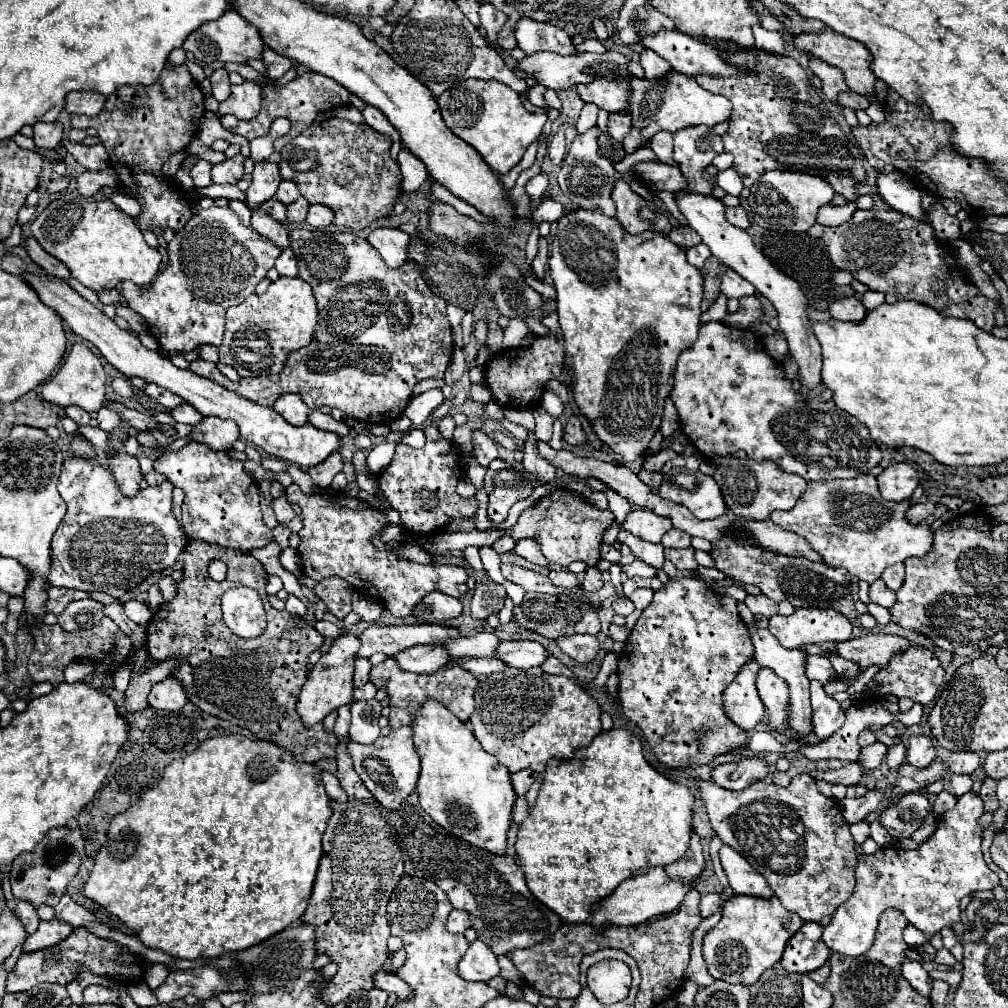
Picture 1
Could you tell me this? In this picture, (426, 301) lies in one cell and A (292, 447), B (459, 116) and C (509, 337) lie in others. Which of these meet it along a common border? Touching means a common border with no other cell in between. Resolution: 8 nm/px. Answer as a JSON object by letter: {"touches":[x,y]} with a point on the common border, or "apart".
{"A":{"touches":[227,389]},"B":"apart","C":"apart"}

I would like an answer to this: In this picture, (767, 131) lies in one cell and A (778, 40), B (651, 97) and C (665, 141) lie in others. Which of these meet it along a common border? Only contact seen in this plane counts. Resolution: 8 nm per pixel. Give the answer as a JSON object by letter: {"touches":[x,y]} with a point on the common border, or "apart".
{"A":{"touches":[768,53]},"B":{"touches":[716,94]},"C":"apart"}

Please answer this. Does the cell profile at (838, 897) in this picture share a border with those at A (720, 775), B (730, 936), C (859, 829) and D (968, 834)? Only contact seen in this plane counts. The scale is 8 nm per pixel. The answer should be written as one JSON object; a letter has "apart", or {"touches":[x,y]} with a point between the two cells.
{"A":{"touches":[733,789]},"B":{"touches":[789,908]},"C":{"touches":[851,834]},"D":{"touches":[848,896]}}

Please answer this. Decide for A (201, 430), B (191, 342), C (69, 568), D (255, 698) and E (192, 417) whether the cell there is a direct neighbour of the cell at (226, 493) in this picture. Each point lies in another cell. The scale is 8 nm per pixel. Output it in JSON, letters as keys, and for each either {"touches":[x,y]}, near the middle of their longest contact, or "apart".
{"A":{"touches":[208,446]},"B":"apart","C":{"touches":[182,532]},"D":{"touches":[219,545]},"E":"apart"}

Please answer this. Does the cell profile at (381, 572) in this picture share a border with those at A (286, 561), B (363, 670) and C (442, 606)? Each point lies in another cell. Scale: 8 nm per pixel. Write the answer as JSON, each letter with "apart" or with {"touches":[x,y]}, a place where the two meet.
{"A":{"touches":[301,560]},"B":"apart","C":{"touches":[435,590]}}

